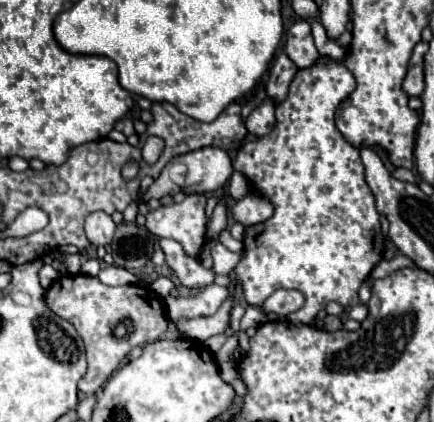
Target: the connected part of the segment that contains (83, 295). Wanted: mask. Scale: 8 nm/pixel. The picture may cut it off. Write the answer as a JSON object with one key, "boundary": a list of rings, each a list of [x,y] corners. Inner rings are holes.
{"boundary":[[[82,273],[64,275],[50,285],[50,289],[46,291],[46,301],[56,315],[68,319],[76,327],[78,335],[86,345],[88,371],[78,383],[78,389],[86,395],[96,393],[106,383],[106,379],[112,375],[112,371],[118,369],[120,361],[128,355],[132,347],[152,343],[160,339],[168,329],[168,317],[162,299],[142,285],[110,287],[104,285],[98,277]],[[118,325],[126,327],[124,337],[114,335],[114,329]]]}

